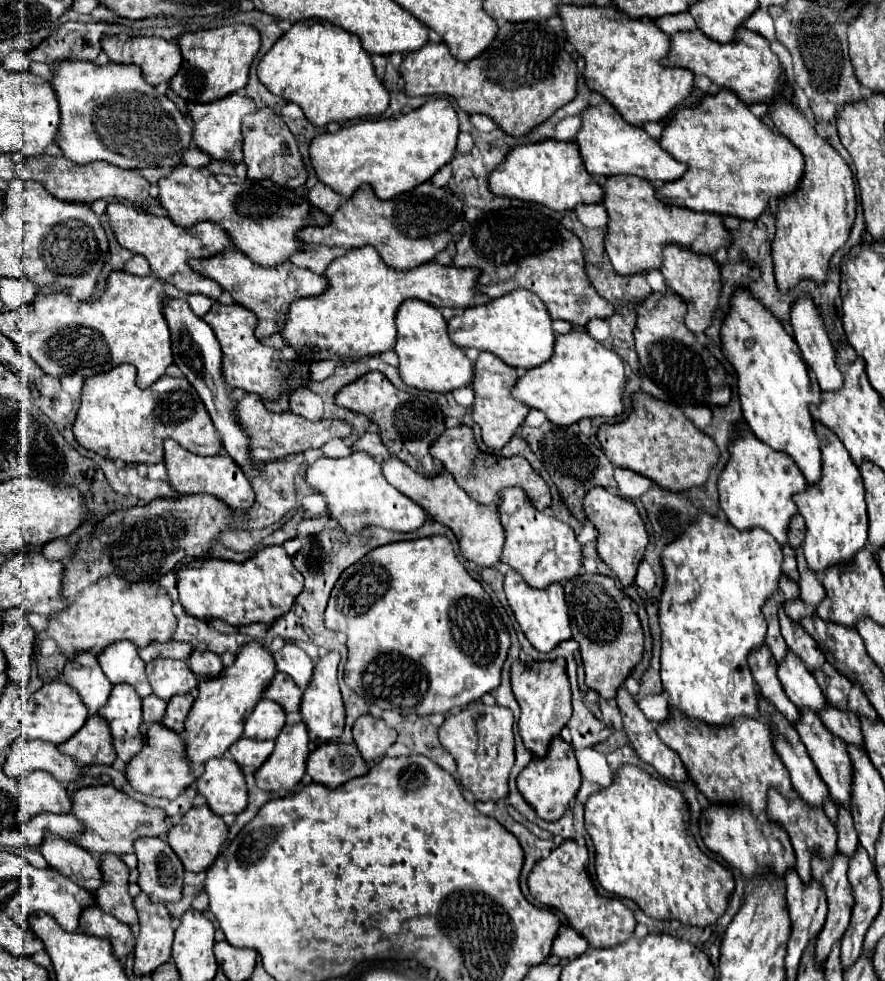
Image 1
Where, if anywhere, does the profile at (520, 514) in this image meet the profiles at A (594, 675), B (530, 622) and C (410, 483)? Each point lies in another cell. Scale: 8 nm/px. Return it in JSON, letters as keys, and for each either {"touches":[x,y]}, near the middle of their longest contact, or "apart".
{"A":{"touches":[573,577]},"B":{"touches":[530,584]},"C":{"touches":[504,533]}}

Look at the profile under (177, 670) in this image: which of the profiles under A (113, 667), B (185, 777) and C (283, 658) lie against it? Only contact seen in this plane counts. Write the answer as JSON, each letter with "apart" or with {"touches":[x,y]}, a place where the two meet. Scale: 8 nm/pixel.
{"A":{"touches":[147,679]},"B":"apart","C":"apart"}

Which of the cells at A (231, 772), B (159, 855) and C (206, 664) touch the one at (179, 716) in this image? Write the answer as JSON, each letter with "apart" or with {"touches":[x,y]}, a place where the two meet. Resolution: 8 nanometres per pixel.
{"A":"apart","B":"apart","C":"apart"}

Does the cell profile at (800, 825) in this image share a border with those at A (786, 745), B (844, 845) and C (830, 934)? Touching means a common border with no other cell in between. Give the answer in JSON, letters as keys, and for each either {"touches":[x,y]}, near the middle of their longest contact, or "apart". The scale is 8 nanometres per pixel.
{"A":{"touches":[807,803]},"B":{"touches":[836,838]},"C":{"touches":[820,859]}}

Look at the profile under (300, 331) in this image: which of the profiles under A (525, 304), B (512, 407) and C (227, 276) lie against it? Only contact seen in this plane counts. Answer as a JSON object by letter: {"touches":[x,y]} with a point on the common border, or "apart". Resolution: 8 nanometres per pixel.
{"A":{"touches":[464,308]},"B":"apart","C":{"touches":[304,297]}}

